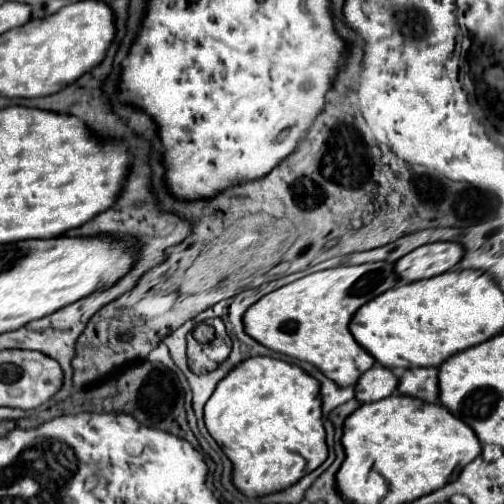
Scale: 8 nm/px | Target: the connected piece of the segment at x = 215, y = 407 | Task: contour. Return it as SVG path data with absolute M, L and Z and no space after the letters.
M256 356L240 362L210 396L204 420L234 464L234 484L246 496L264 496L296 484L328 458L320 382L286 360Z

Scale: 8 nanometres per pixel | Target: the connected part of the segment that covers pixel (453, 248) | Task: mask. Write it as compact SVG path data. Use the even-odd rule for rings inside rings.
M432 242L424 244L404 258L400 258L394 268L400 282L416 282L422 278L432 278L452 270L464 256L464 248L458 242Z

